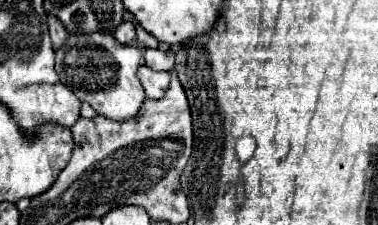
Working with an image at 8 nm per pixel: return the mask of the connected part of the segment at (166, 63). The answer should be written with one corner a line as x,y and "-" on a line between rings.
144,49
144,65
154,71
172,71
174,57
168,57
168,53
162,49

